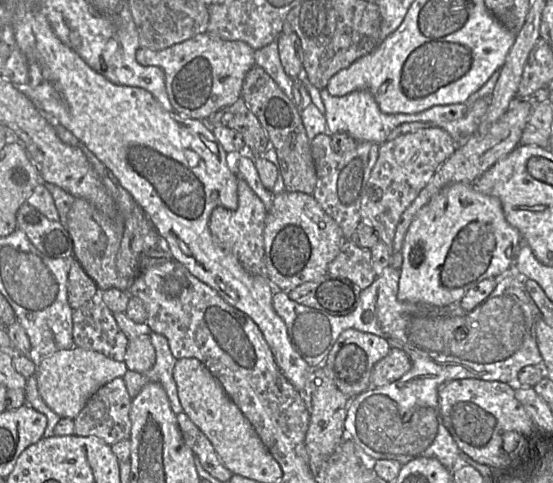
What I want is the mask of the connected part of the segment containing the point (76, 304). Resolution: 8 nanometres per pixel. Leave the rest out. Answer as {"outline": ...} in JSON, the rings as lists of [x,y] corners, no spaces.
{"outline":[[[74,258],[67,278],[67,299],[70,307],[75,310],[95,298],[98,293],[96,283]]]}

